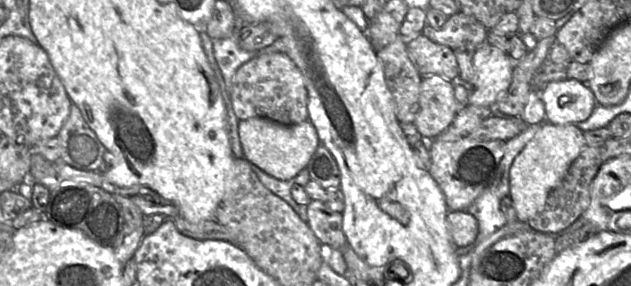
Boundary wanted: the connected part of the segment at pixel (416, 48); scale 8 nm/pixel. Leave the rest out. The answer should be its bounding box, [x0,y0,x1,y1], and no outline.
[407,34,459,81]

